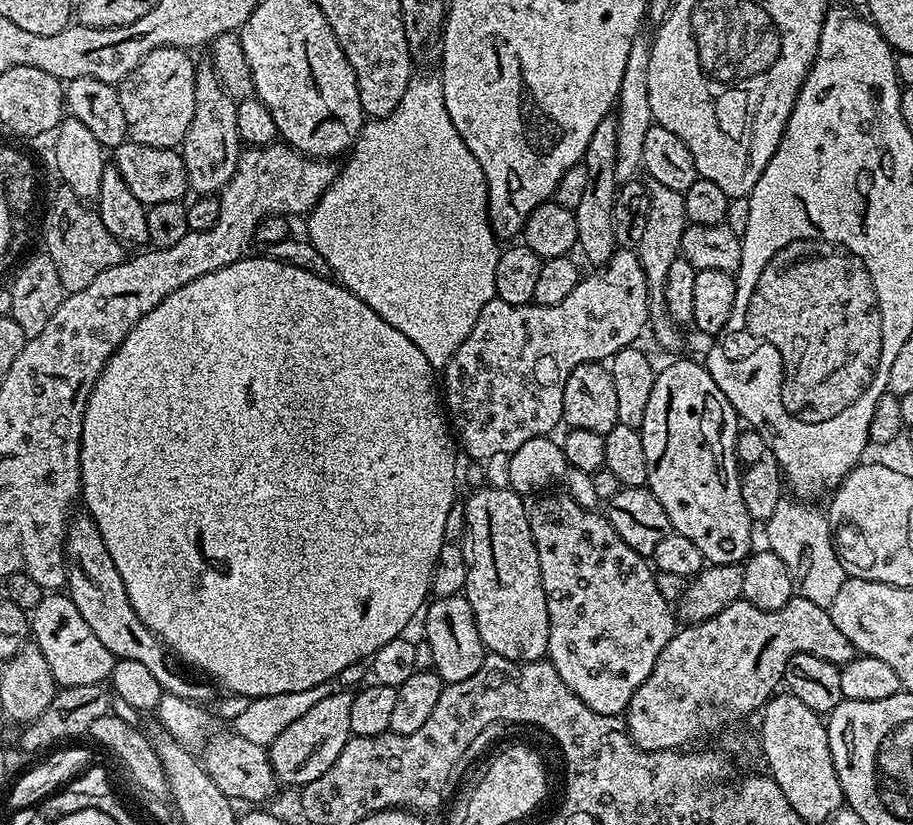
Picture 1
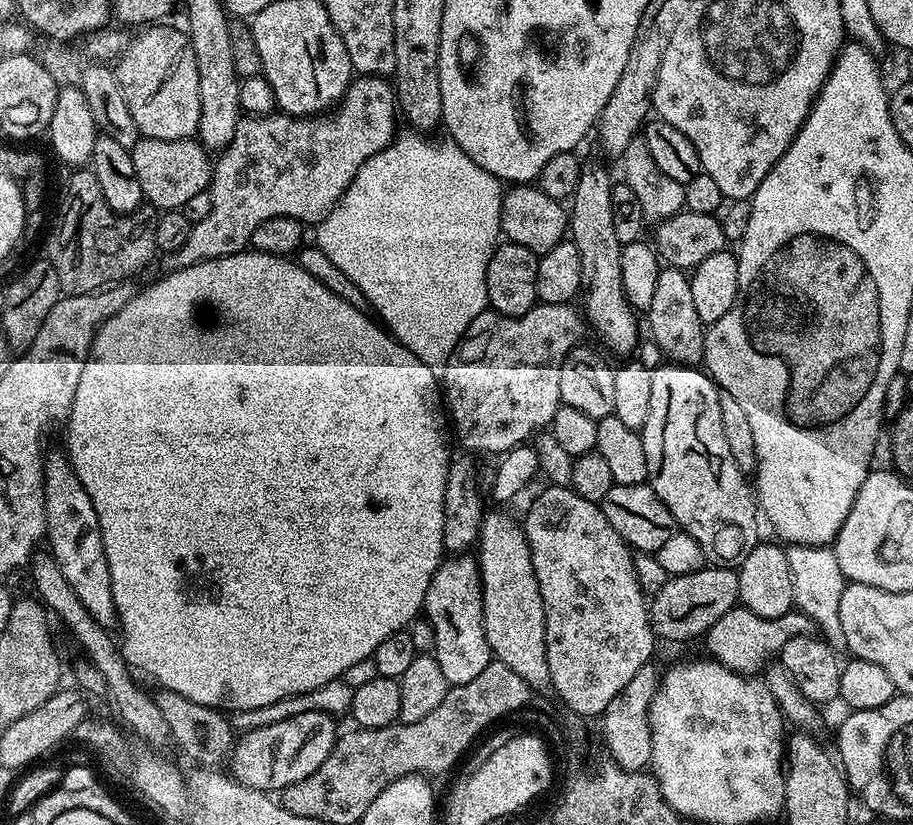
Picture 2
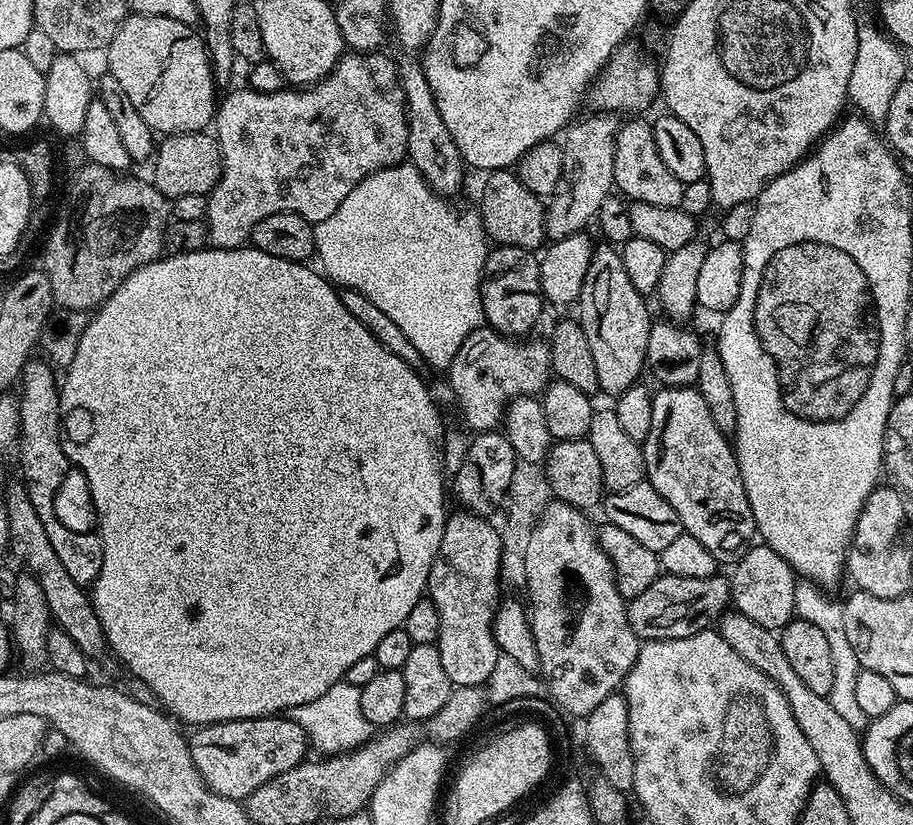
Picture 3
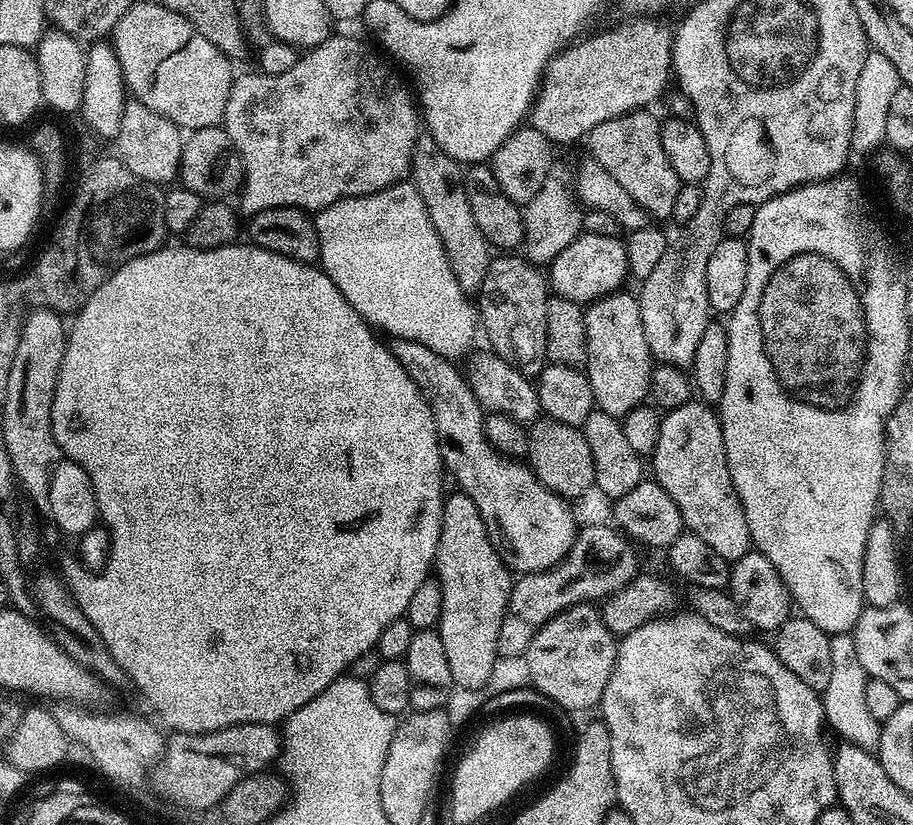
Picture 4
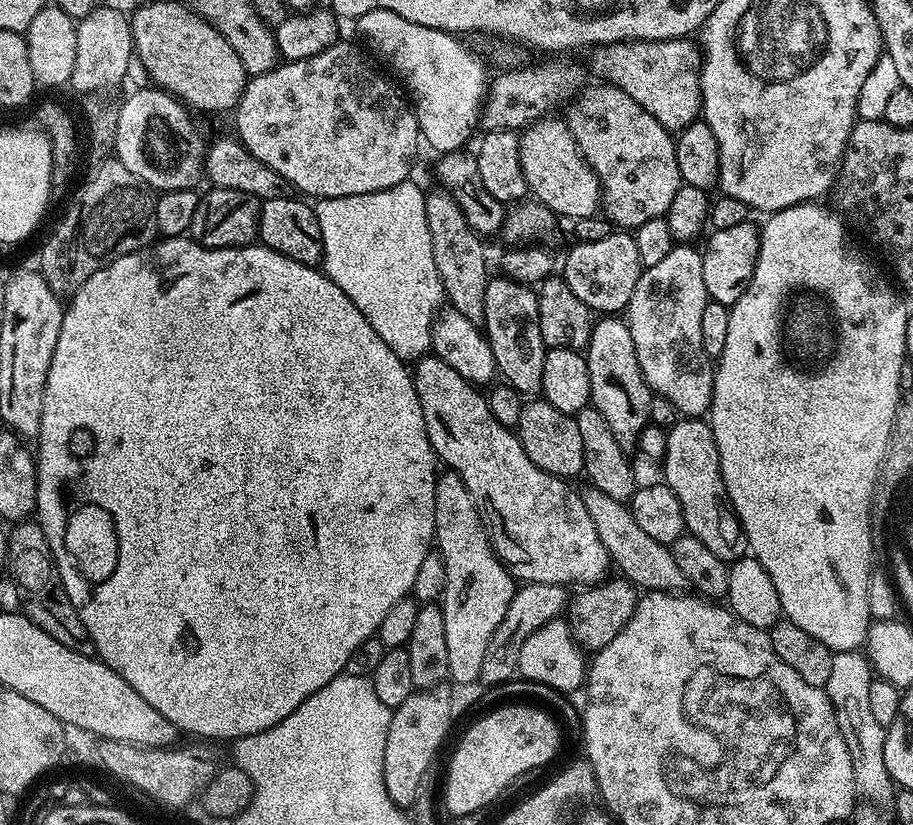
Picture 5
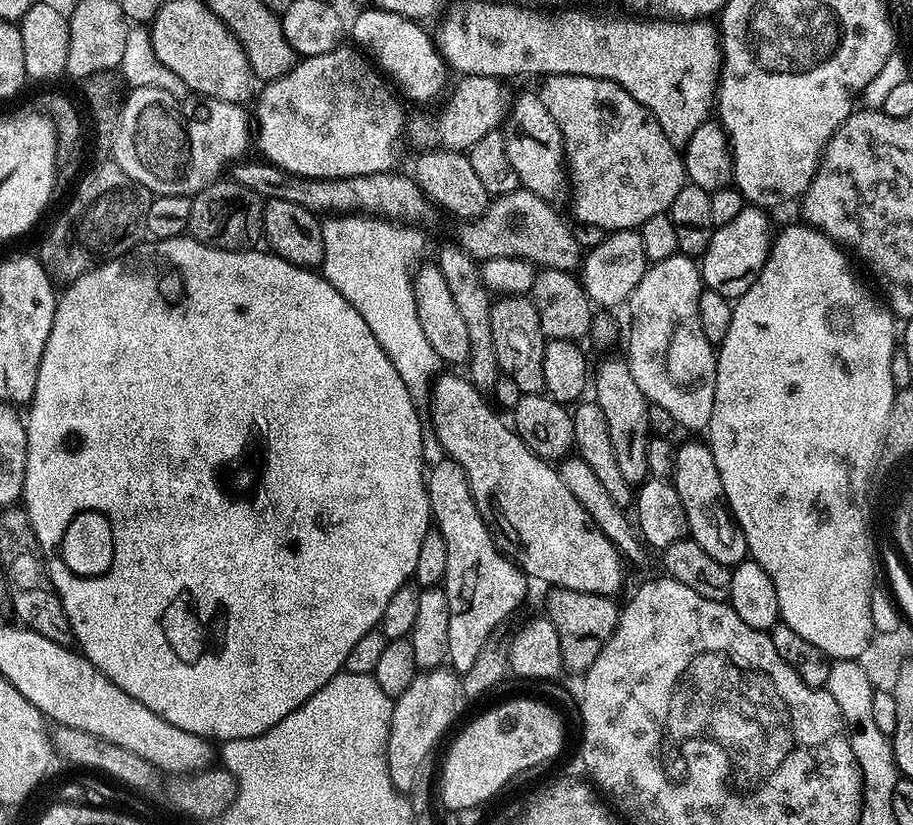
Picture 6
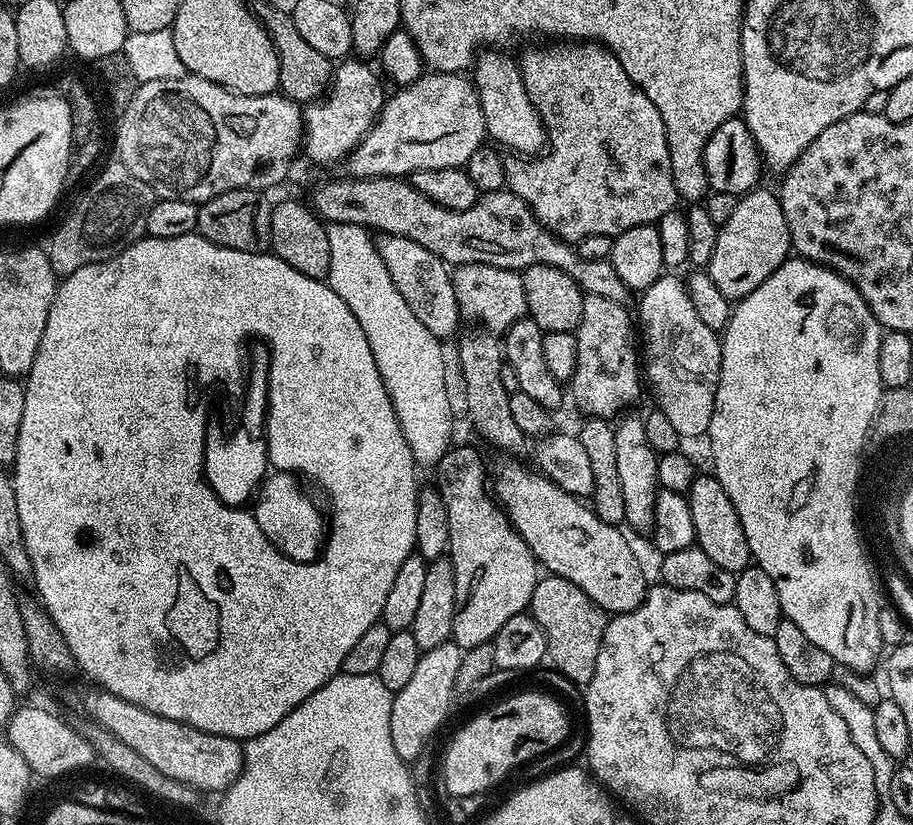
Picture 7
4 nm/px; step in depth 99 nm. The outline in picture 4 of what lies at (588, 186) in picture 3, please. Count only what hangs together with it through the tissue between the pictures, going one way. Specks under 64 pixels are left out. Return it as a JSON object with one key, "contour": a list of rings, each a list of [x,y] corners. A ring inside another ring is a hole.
{"contour":[[[560,162],[553,163],[550,174],[546,174],[546,182],[542,182],[542,190],[538,190],[538,194],[534,194],[534,198],[530,198],[530,202],[523,205],[522,211],[524,213],[524,243],[522,245],[524,259],[537,266],[551,265],[552,260],[558,258],[558,254],[562,254],[562,250],[566,250],[566,246],[570,246],[570,242],[574,242],[574,238],[578,238],[584,232],[585,209],[574,195],[573,169],[568,169]]]}

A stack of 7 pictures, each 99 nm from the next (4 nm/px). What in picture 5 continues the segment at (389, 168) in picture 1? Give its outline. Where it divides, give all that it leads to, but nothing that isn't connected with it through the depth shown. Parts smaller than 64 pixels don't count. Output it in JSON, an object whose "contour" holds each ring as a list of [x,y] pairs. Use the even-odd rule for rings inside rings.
{"contour":[[[405,182],[381,192],[321,199],[315,205],[324,247],[323,271],[358,306],[374,334],[394,350],[400,361],[415,362],[432,347],[432,322],[445,303],[444,284],[434,266],[434,250],[424,198],[425,189]]]}

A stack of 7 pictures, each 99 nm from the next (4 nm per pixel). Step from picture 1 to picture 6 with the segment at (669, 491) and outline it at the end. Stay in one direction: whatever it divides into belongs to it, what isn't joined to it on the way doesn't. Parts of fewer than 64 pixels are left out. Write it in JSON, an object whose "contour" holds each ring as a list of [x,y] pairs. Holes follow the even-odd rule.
{"contour":[[[681,443],[677,447],[671,481],[676,485],[678,498],[682,498],[682,510],[686,514],[691,539],[696,540],[702,550],[706,550],[710,558],[729,566],[749,559],[748,543],[740,525],[732,517],[732,511],[728,509],[728,500],[722,490],[722,478],[718,474],[718,466],[714,466],[714,454],[708,449],[707,443]]]}

